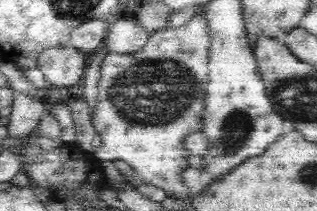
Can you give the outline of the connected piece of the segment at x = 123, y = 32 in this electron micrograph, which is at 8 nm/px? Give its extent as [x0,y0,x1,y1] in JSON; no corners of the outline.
[106,18,149,54]

